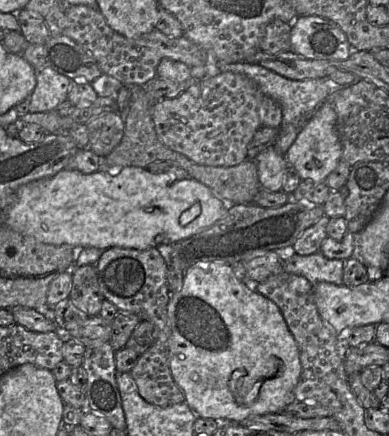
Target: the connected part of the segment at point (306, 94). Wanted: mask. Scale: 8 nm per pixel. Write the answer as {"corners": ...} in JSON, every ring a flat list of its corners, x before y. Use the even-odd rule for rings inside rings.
{"corners":[[208,62,205,66,206,77,213,77,223,72,243,74,252,79,264,95,277,101,282,110,282,124,279,127,278,137,274,143,275,150,285,155,295,141,297,134,307,118,327,99,329,94,342,87,329,77,307,80,287,79,263,66,249,63]]}

